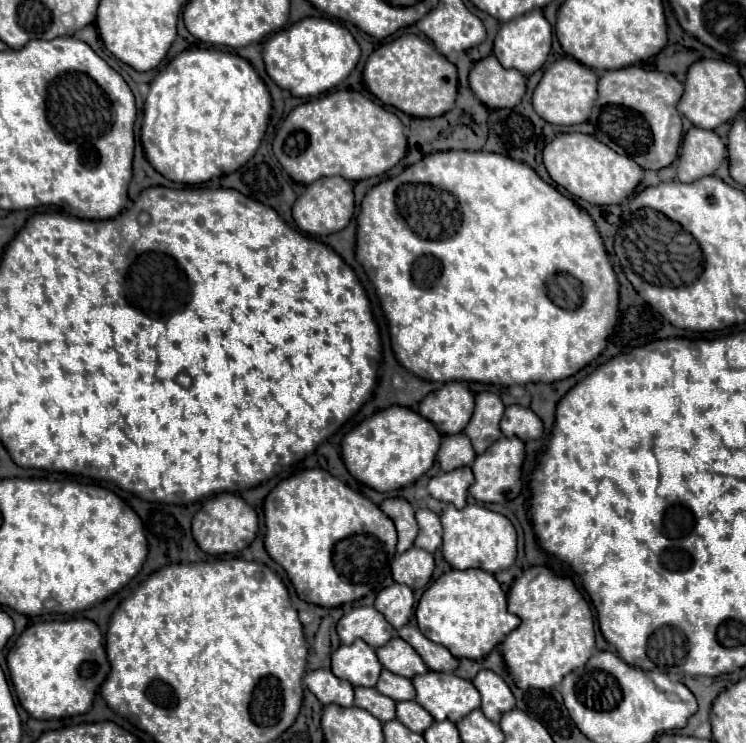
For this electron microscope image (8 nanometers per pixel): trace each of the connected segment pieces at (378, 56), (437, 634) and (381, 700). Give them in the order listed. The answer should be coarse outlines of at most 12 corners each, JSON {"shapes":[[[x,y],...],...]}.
{"shapes":[[[416,35],[380,45],[364,83],[412,117],[456,103],[458,73]],[[452,569],[416,607],[426,639],[484,659],[520,619],[492,573]],[[370,687],[354,689],[354,703],[382,723],[396,719],[396,703]]]}

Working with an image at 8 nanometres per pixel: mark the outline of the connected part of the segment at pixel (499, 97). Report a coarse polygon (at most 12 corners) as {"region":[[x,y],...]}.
{"region":[[494,55],[474,63],[470,89],[490,109],[520,103],[526,77]]}

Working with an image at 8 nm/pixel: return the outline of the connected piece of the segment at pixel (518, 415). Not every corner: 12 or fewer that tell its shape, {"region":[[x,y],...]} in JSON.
{"region":[[510,405],[500,429],[522,441],[540,439],[544,425],[530,407]]}

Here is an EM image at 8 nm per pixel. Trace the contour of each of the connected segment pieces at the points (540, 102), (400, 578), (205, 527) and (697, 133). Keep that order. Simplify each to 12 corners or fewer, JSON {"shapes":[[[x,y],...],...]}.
{"shapes":[[[572,57],[544,71],[534,109],[554,125],[584,123],[598,75]],[[410,547],[392,563],[396,583],[422,589],[434,571],[432,553]],[[234,493],[204,500],[192,519],[198,547],[240,553],[258,531],[256,511]],[[692,127],[680,149],[678,179],[714,175],[726,145],[714,131]]]}

